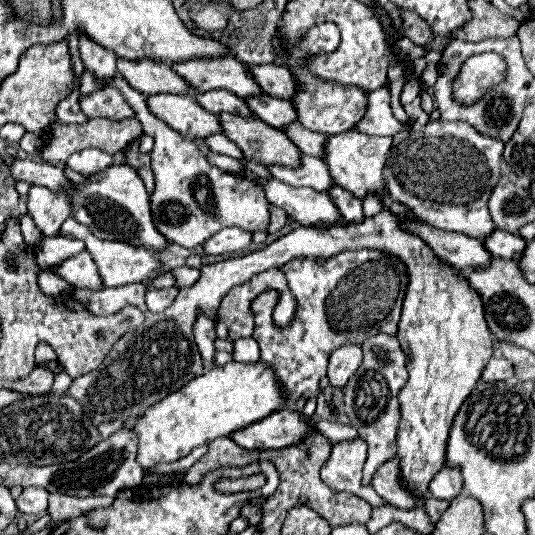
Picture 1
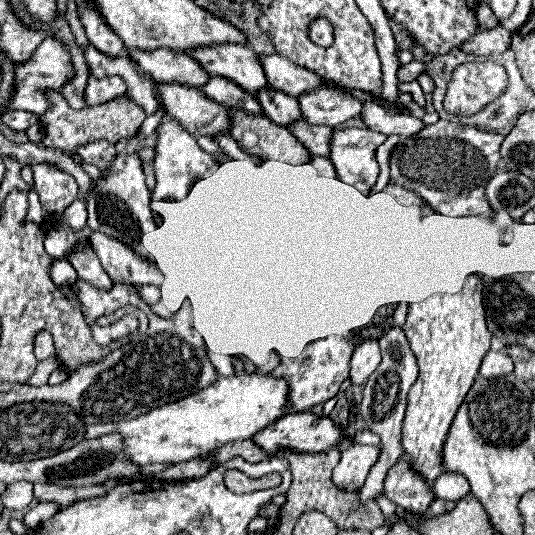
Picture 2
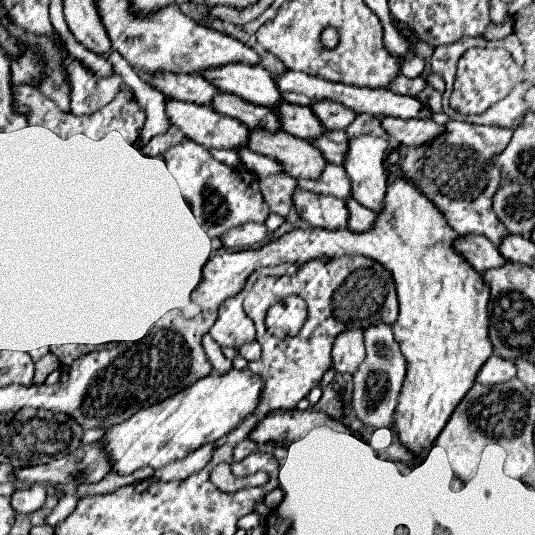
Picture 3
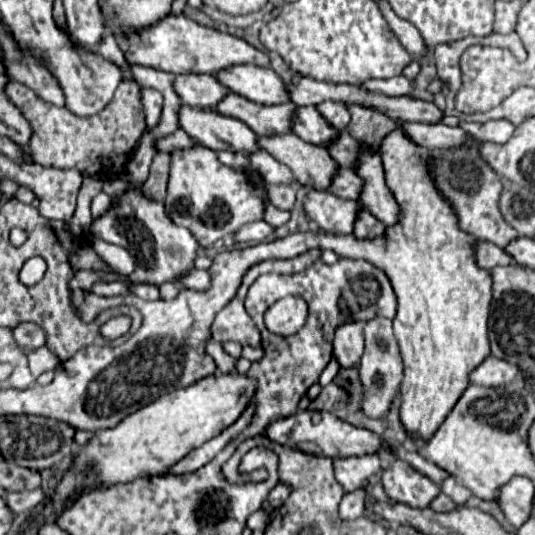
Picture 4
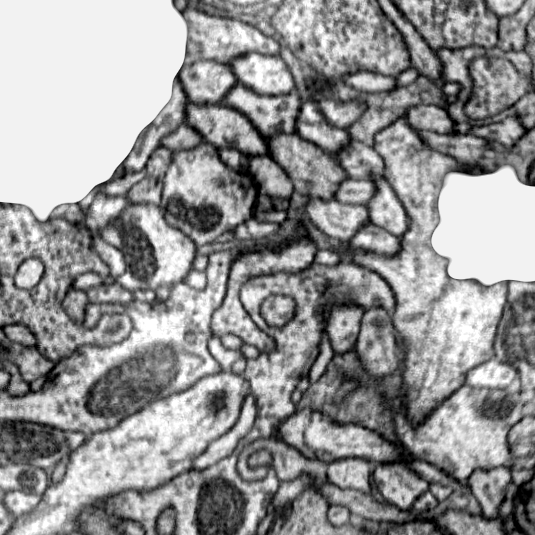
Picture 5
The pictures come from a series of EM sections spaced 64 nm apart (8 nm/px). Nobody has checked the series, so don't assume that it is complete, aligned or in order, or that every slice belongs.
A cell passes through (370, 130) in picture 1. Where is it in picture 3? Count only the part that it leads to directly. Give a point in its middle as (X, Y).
(412, 133)

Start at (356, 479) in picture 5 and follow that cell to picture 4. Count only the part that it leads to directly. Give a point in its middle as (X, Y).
(356, 472)

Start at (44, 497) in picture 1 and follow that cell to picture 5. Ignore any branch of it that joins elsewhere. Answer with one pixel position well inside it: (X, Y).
(18, 503)

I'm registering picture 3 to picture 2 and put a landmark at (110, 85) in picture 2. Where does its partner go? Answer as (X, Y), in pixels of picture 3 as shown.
(104, 95)

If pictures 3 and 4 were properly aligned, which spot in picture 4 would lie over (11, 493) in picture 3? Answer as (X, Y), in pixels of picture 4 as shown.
(11, 493)

